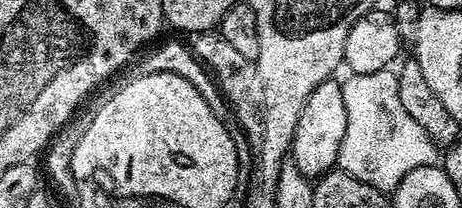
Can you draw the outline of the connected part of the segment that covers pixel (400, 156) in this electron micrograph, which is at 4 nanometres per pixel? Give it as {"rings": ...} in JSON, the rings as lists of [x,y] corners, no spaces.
{"rings":[[[387,68],[371,74],[350,74],[342,82],[344,108],[348,112],[348,124],[344,140],[340,144],[337,169],[364,180],[383,192],[392,192],[412,172],[421,166],[435,165],[439,147],[424,132],[412,116],[400,104],[398,75]]]}

